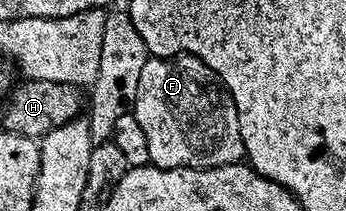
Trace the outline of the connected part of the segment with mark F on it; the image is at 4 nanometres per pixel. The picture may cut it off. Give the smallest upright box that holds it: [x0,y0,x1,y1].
[132,54,245,168]

